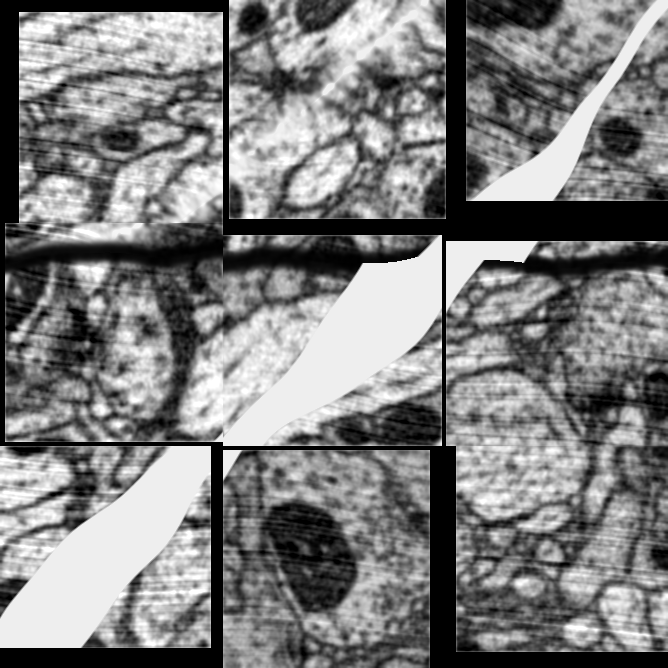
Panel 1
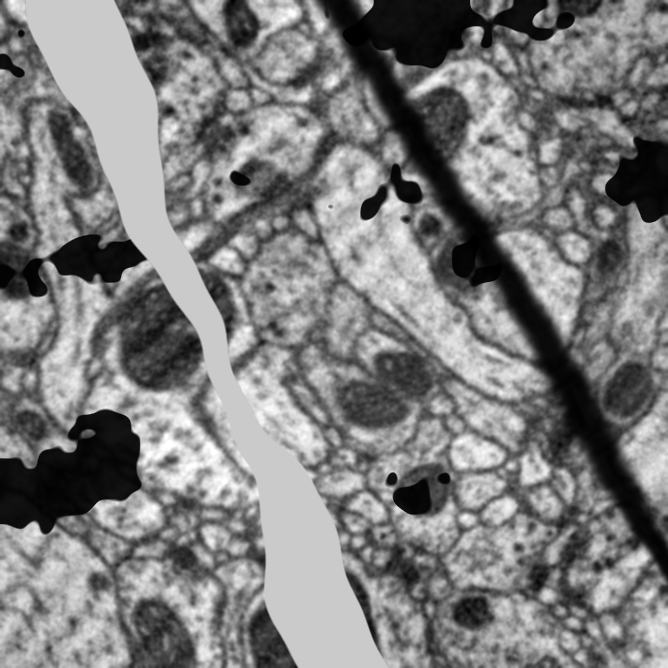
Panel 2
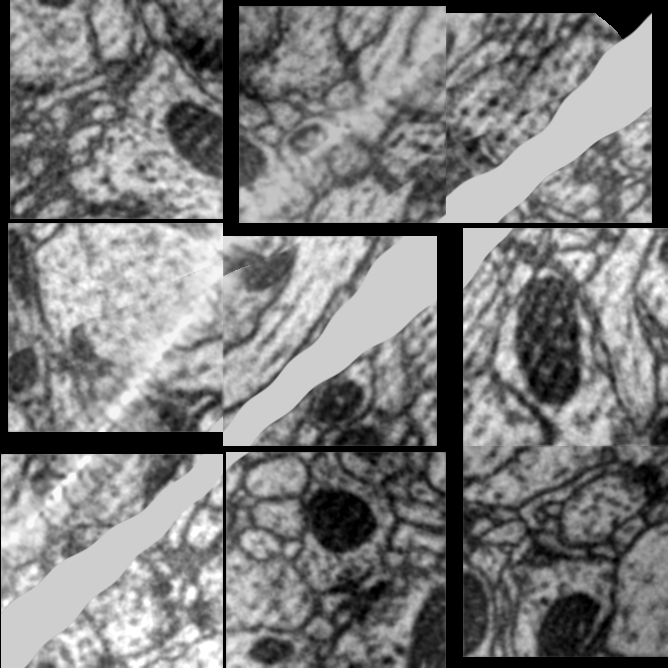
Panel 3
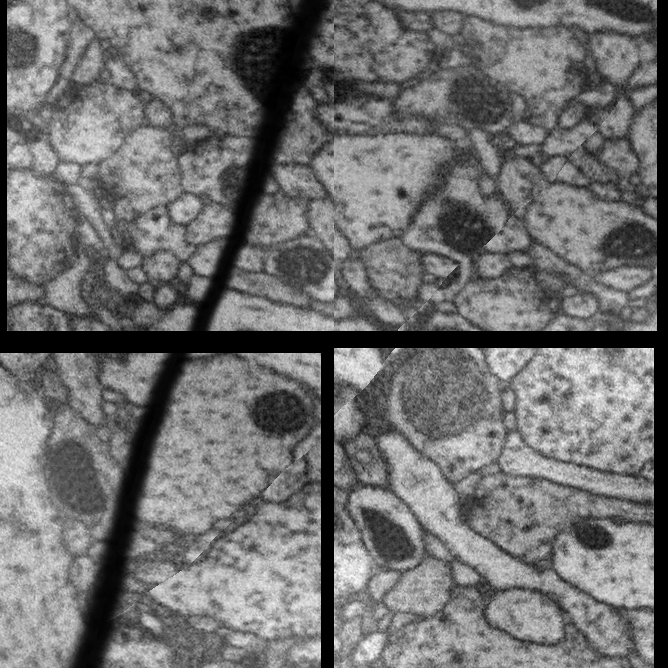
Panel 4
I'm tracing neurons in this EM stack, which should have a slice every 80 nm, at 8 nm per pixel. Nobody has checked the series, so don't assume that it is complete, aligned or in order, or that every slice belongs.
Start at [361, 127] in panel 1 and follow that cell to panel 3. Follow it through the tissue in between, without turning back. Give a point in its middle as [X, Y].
[421, 514]

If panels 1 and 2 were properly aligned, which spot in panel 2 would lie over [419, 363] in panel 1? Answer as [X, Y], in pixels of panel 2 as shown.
[435, 329]

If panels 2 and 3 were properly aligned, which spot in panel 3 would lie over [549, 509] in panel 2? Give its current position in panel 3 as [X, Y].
[197, 545]

